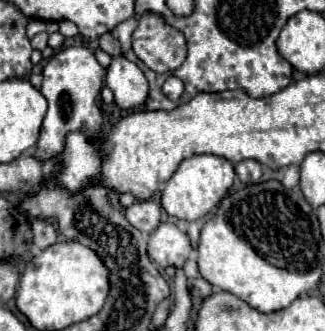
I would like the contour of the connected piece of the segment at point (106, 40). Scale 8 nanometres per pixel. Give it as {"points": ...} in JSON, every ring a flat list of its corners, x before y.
{"points":[[109,32,101,36,101,40,99,40,99,48,101,48,103,52,107,52,111,58,121,56,121,46,119,46,119,40,117,40,117,38,113,38]]}

